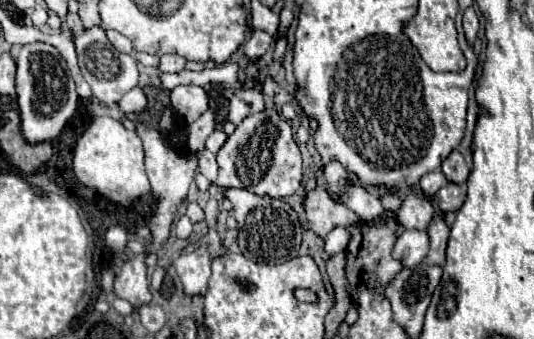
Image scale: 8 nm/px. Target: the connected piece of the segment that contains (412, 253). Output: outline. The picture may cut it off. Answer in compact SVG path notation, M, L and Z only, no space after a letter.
M407 229L403 231L403 235L397 239L395 247L393 247L393 257L397 261L403 263L403 267L411 269L415 265L419 265L429 249L429 237L425 231L415 231L415 229Z

